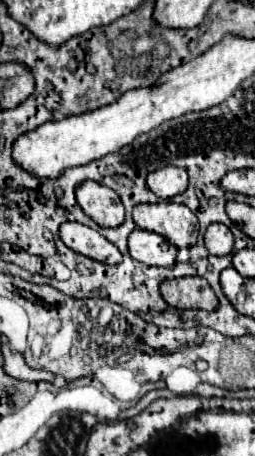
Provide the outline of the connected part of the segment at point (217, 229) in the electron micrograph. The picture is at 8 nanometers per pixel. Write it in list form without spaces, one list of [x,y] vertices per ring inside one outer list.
[[[211,224],[205,234],[205,246],[215,256],[227,256],[233,250],[233,234],[225,224]]]

